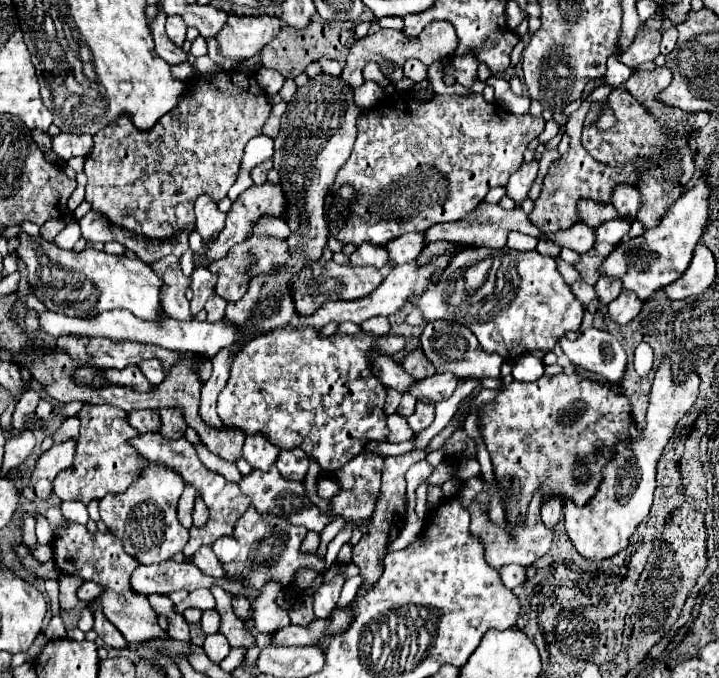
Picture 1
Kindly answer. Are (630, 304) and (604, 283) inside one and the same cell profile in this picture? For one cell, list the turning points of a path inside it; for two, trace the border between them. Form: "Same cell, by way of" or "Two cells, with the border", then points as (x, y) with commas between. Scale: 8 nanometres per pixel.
Two cells, with the border (607, 306), (608, 303), (610, 303), (610, 301), (613, 301), (614, 299), (616, 299), (616, 297), (618, 297), (618, 295), (620, 295), (623, 289)

